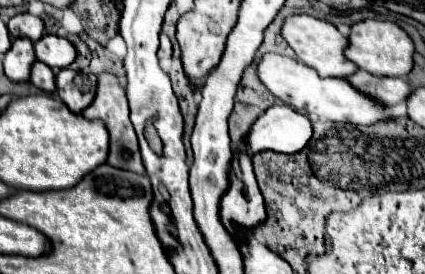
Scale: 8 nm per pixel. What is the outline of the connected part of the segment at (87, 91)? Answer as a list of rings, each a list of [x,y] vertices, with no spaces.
[[[62,69],[56,75],[56,89],[72,113],[82,113],[96,97],[96,77],[74,69]]]

